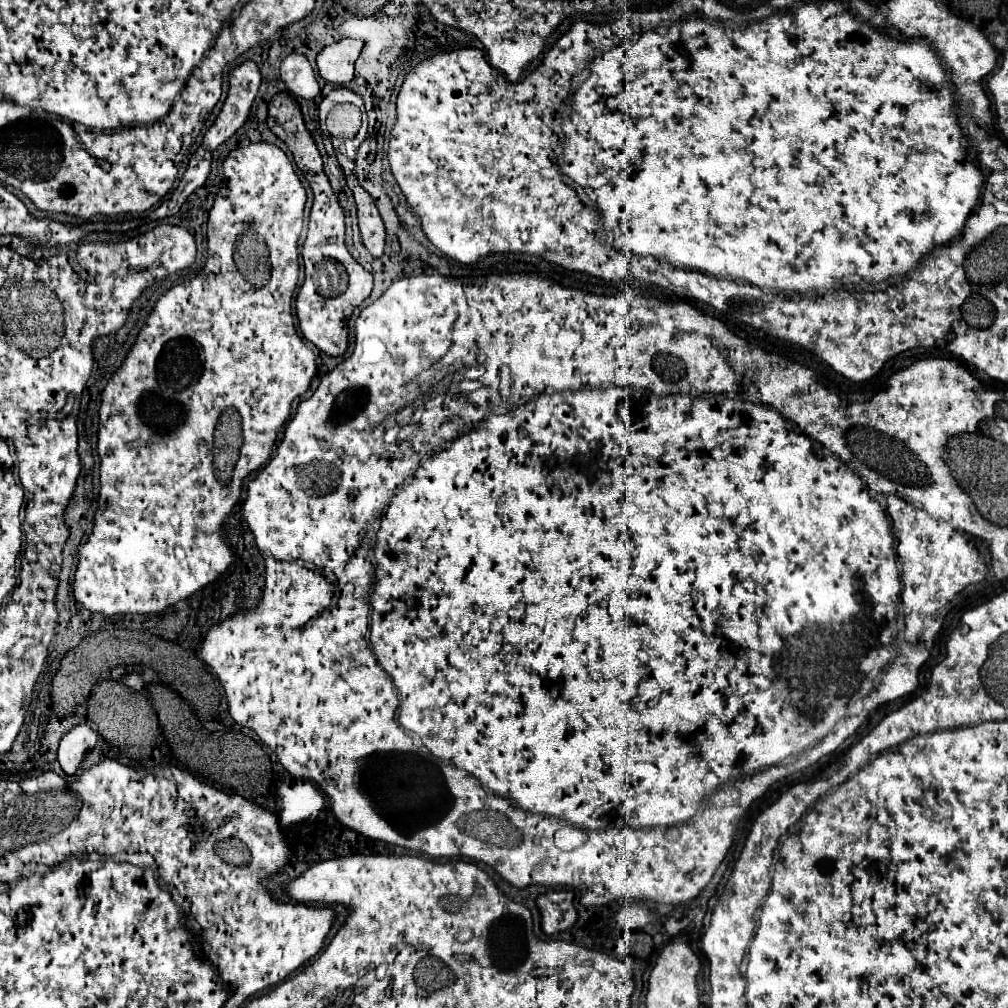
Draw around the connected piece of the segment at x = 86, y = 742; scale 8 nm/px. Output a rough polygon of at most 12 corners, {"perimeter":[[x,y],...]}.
{"perimeter":[[75,725],[63,735],[59,763],[75,775],[85,753],[95,747],[97,733]]}

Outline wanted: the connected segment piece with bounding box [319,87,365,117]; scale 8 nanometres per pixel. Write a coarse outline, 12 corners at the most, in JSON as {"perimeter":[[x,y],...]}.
{"perimeter":[[337,87],[319,103],[319,117],[327,117],[337,103],[353,103],[365,111],[361,95]]}

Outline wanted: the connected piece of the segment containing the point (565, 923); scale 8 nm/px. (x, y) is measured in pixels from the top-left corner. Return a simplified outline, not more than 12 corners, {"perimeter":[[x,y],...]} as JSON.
{"perimeter":[[573,893],[539,895],[541,927],[547,935],[569,929],[577,919]]}

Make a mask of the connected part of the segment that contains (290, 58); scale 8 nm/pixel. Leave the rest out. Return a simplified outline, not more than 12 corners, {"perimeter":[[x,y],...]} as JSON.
{"perimeter":[[291,53],[281,61],[281,79],[297,99],[319,95],[319,75],[309,59]]}

